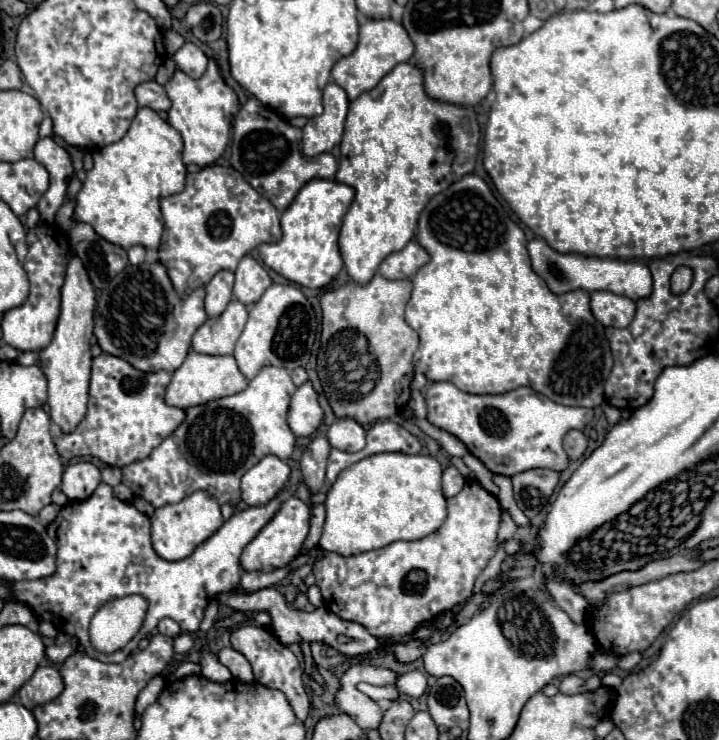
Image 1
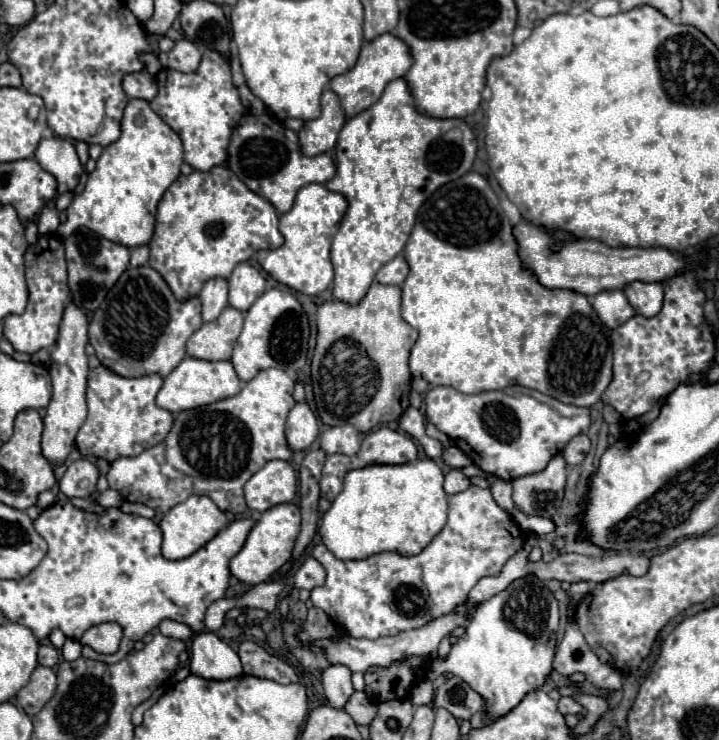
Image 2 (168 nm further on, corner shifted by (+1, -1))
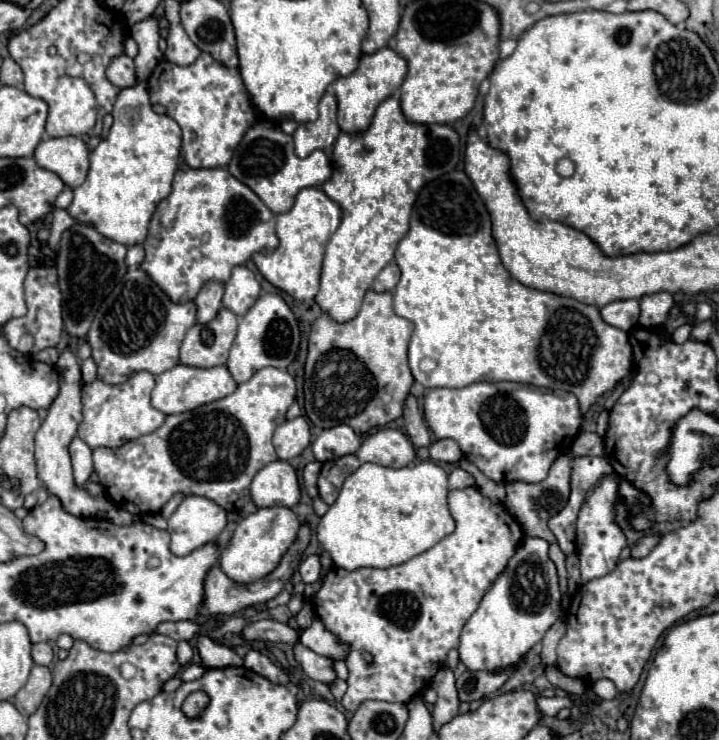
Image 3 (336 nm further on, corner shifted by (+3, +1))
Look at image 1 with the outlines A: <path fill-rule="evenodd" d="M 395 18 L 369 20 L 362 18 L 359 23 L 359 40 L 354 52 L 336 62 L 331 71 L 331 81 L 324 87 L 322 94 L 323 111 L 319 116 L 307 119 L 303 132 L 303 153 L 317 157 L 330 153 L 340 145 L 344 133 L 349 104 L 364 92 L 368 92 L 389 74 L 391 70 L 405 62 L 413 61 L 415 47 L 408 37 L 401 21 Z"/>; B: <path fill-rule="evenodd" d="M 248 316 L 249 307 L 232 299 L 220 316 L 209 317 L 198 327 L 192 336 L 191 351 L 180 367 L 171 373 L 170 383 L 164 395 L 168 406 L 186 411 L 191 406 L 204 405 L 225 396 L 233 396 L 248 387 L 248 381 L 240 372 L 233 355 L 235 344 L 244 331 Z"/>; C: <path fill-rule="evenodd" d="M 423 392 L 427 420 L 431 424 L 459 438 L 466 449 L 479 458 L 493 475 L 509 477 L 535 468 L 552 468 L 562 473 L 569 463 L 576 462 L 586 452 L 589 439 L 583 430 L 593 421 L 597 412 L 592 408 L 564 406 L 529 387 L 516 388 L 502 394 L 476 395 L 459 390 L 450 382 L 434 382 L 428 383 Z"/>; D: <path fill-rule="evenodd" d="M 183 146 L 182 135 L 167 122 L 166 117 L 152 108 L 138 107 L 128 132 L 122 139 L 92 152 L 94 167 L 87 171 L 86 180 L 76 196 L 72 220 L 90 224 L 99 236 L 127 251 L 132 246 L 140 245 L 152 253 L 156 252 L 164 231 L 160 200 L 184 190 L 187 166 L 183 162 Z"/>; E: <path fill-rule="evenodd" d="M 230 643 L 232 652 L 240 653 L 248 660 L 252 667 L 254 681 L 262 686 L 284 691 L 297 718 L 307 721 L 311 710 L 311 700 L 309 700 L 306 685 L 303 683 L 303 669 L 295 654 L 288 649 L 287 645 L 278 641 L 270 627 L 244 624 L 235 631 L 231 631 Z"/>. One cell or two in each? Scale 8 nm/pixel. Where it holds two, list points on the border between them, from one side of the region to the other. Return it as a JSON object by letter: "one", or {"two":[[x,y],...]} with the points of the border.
{"A":{"two":[[331,81],[333,80],[351,100]]},"B":{"two":[[191,351],[212,354],[232,355]]},"C":{"two":[[582,431],[575,428],[571,429],[562,438],[562,446],[569,462]]},"D":"one","E":"one"}

